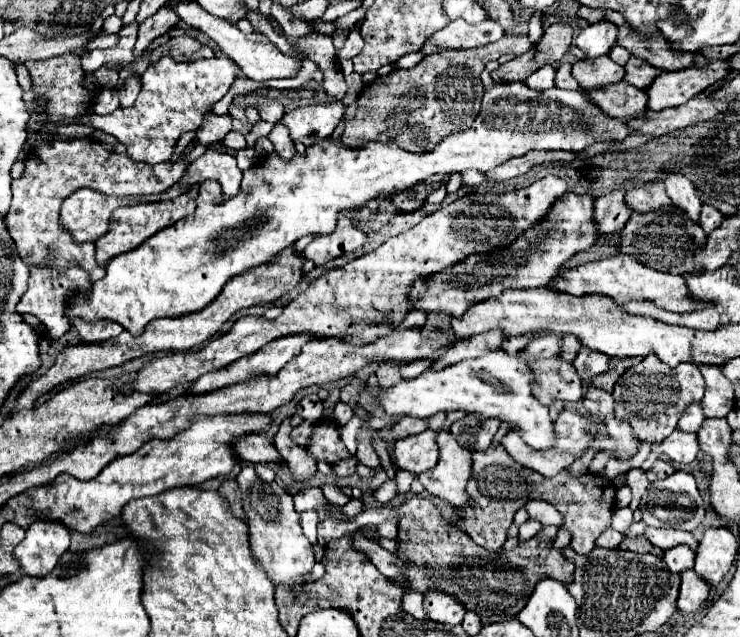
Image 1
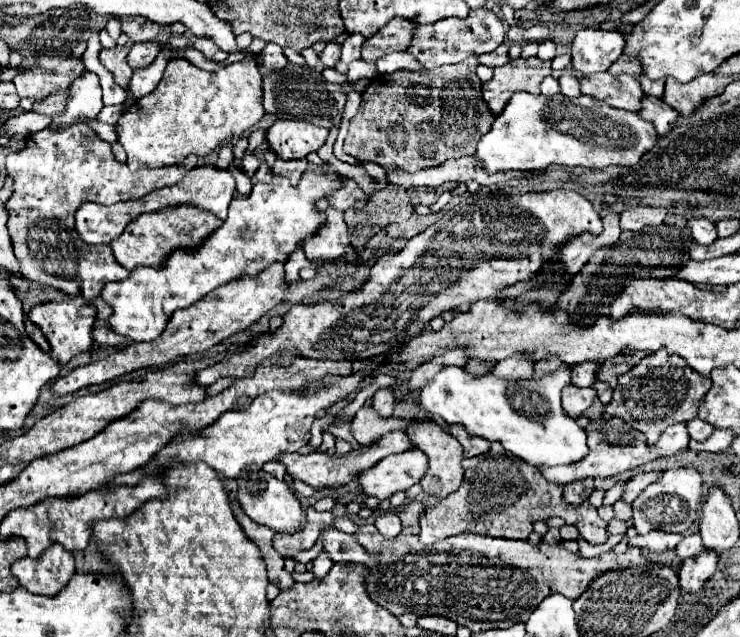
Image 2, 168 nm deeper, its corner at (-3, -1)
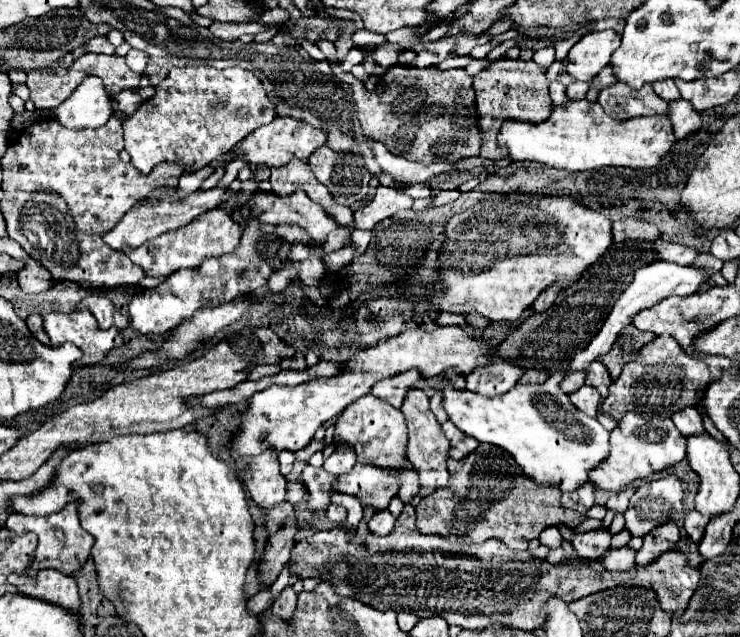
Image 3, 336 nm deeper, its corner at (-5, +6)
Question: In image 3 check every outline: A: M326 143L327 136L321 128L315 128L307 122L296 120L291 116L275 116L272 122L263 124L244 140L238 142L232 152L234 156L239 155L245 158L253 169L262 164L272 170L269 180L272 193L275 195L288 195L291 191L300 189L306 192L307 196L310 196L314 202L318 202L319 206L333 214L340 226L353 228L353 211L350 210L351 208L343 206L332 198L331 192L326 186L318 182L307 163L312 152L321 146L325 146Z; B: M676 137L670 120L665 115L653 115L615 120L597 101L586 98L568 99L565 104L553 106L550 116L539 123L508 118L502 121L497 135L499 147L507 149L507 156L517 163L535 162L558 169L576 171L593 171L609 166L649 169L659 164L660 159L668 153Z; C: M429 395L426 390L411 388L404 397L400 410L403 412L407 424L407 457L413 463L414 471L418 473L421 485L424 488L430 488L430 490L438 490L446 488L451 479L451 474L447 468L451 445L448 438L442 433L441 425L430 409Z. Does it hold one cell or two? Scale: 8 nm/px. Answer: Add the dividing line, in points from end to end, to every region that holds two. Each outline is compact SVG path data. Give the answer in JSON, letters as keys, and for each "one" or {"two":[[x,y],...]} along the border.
{"A":{"two":[[306,161],[293,158],[288,163],[271,169]]},"B":"one","C":"one"}

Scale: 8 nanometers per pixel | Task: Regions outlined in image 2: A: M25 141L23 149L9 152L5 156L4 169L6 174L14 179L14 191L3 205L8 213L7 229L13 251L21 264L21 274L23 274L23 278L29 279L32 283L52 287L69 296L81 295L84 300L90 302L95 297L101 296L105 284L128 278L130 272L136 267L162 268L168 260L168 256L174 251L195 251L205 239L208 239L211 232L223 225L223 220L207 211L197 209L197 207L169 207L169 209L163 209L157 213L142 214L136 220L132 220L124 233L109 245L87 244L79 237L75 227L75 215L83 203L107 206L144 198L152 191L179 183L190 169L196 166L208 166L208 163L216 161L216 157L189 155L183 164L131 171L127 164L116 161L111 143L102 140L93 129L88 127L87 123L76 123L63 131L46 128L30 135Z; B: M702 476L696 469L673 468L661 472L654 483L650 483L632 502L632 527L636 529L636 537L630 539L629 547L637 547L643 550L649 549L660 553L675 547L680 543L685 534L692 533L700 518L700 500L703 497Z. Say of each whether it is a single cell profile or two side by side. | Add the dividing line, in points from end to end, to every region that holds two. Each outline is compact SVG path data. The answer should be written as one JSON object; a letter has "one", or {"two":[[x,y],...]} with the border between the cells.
{"A":{"two":[[109,244],[113,257],[122,266],[131,271]]},"B":{"two":[[637,535],[646,534],[652,529],[679,532],[683,535]]}}

